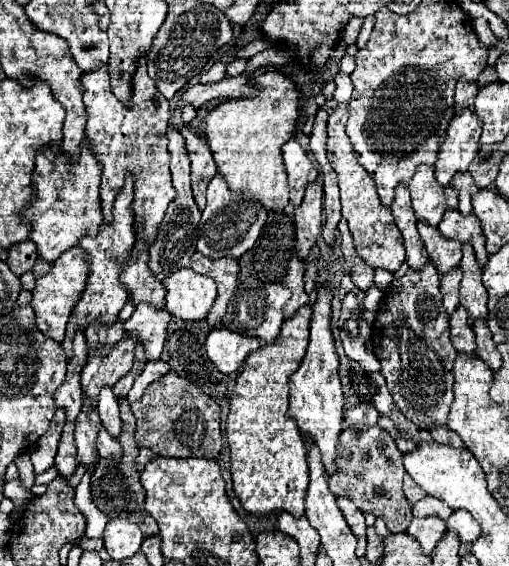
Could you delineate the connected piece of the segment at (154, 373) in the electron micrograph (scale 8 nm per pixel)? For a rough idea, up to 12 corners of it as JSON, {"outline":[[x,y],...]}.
{"outline":[[152,361],[136,377],[130,403],[144,395],[146,387],[158,381],[170,365]]}

